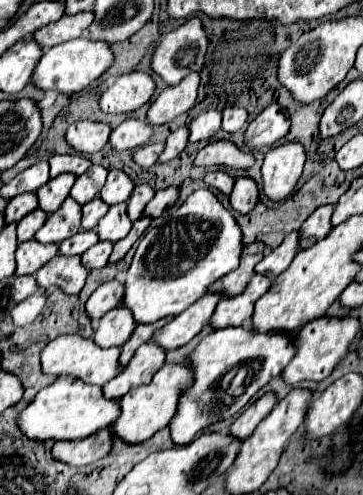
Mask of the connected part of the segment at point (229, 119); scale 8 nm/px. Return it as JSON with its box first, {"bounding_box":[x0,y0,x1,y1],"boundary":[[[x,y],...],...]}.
{"bounding_box":[221,106,249,132],"boundary":[[[231,106],[231,108],[223,110],[223,124],[221,124],[221,128],[225,132],[237,132],[237,130],[241,130],[247,124],[247,120],[249,120],[249,114],[243,108]]]}

